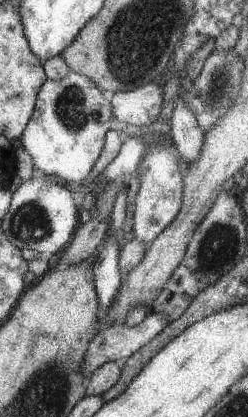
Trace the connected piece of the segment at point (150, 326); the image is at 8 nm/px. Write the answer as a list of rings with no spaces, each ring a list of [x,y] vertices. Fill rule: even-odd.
[[[149,313],[140,324],[125,325],[118,323],[102,327],[90,342],[86,360],[82,364],[82,376],[90,378],[96,368],[104,362],[124,361],[155,338],[166,326],[168,320],[164,314]]]

